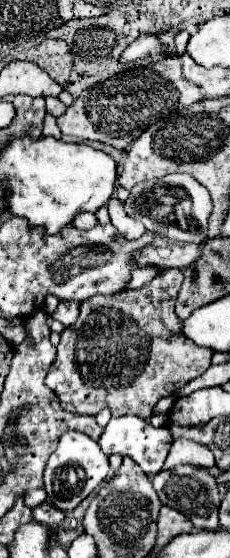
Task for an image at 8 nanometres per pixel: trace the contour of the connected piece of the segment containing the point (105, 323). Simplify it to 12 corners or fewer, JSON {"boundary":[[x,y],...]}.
{"boundary":[[180,270],[92,296],[46,384],[66,412],[134,414],[208,370]]}

